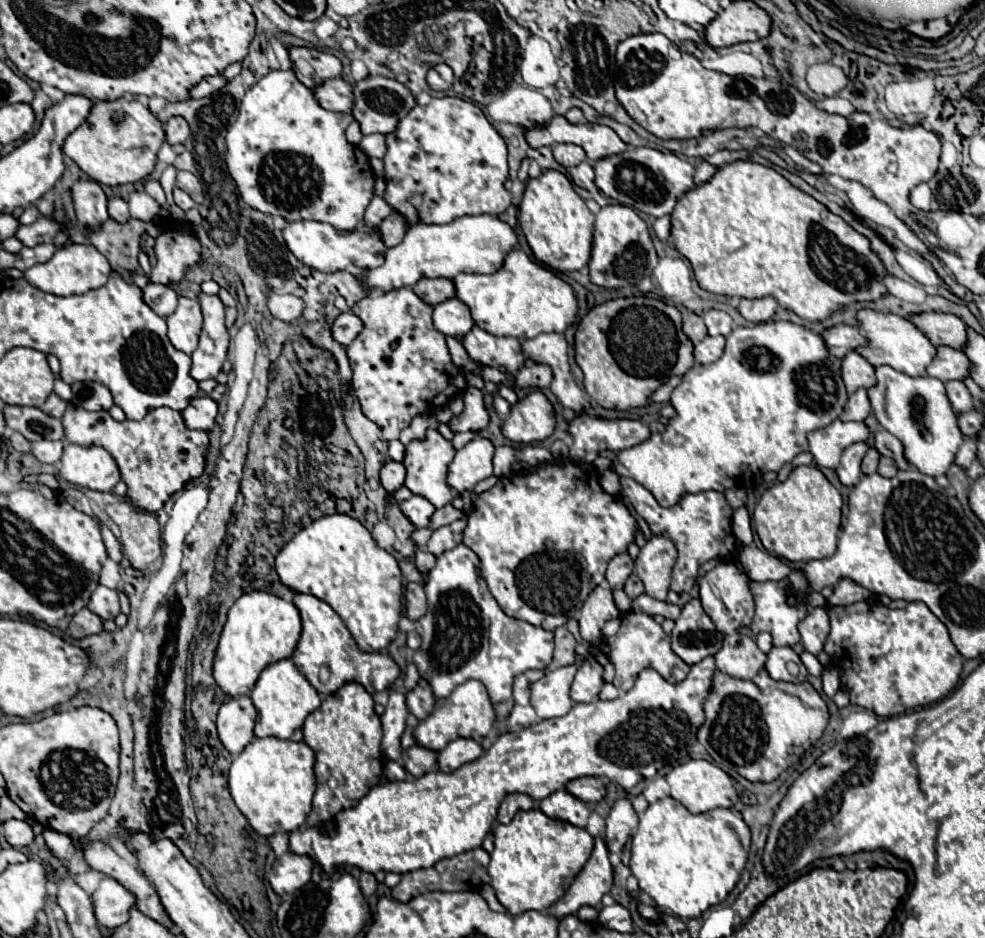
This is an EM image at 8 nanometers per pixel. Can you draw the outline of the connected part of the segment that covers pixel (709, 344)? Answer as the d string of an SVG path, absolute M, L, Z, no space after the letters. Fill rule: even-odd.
M707 335L707 337L695 347L695 351L693 351L695 361L697 361L699 365L711 365L711 363L715 363L715 359L721 357L723 347L725 347L725 337L723 337L723 335L717 335L717 337Z

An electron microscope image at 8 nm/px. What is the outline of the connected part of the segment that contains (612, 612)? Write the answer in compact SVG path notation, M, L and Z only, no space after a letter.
M595 587L591 595L585 599L579 613L581 645L577 647L577 655L587 655L591 643L601 641L601 627L607 619L617 617L619 611L613 601L613 591L605 587Z

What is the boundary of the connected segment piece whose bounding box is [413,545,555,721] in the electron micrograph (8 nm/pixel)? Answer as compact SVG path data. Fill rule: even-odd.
M457 545L455 549L445 551L443 555L437 557L437 565L425 573L423 589L427 595L429 611L423 619L419 619L415 623L415 629L421 635L423 643L421 643L421 649L415 651L413 663L417 665L421 679L427 679L427 683L431 685L437 699L451 695L451 691L457 685L461 685L469 679L481 681L487 687L489 697L493 699L493 705L497 707L497 721L501 721L513 709L513 701L511 701L513 699L513 677L523 673L525 669L545 669L553 657L555 643L553 643L551 631L545 631L527 621L519 621L519 619L505 615L505 611L497 605L489 588L479 587L479 583L477 583L479 579L483 579L479 575L479 559L465 545Z

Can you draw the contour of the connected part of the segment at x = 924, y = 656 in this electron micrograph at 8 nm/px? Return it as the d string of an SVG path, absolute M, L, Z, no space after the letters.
M911 601L903 609L889 609L881 603L853 603L849 607L829 607L831 633L823 651L841 669L841 689L849 693L853 705L867 707L879 717L893 717L909 709L929 705L945 697L959 681L963 657L955 649L947 627L929 611L923 601Z

